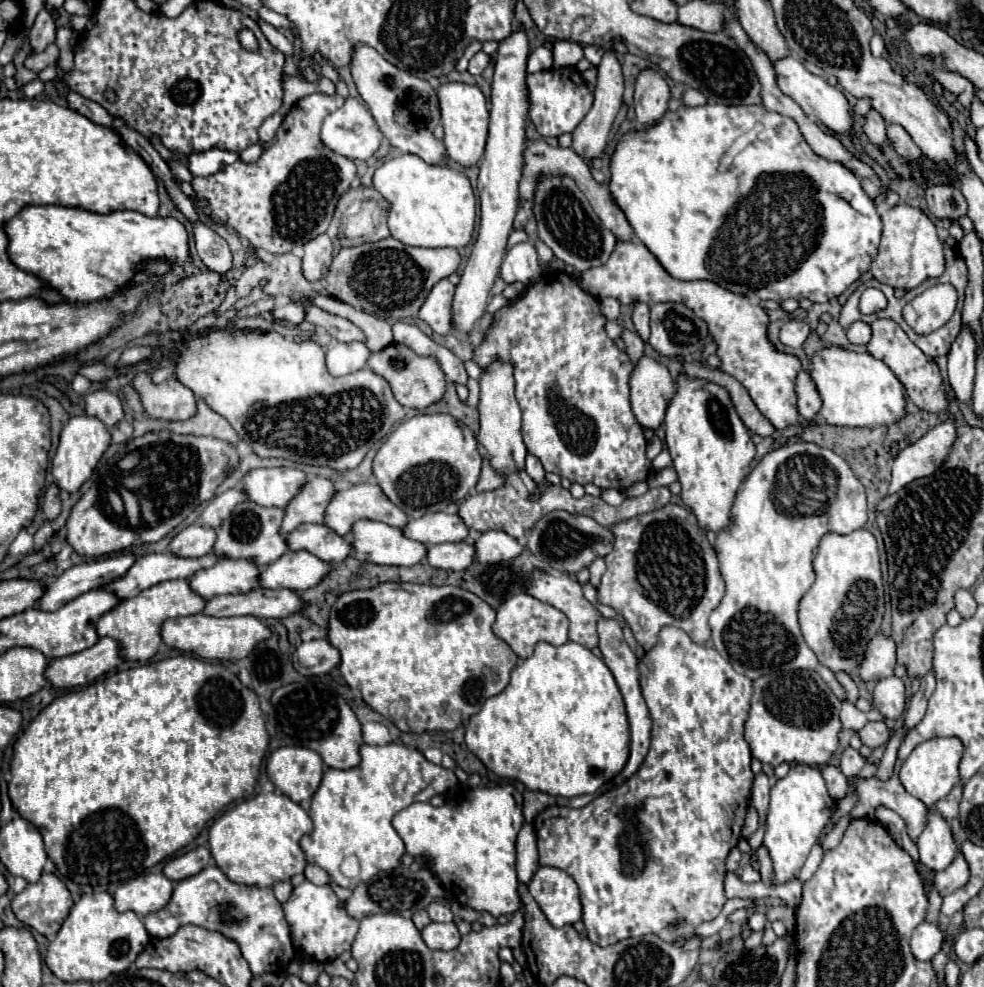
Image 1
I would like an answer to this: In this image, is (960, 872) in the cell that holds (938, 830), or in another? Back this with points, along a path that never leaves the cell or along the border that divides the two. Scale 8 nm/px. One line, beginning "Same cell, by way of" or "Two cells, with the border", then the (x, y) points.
Two cells, with the border (935, 872), (940, 872), (944, 869), (947, 869), (950, 866), (950, 863), (954, 861), (956, 855), (960, 851)

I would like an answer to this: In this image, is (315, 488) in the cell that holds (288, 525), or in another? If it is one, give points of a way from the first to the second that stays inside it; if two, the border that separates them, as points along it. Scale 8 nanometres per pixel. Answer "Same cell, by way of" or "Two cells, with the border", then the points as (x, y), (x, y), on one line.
Same cell, by way of (303, 507)

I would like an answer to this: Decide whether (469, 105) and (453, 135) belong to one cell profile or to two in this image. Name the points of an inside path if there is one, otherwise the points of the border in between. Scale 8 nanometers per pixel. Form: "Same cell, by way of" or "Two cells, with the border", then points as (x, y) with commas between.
Same cell, by way of (468, 113), (458, 115)

